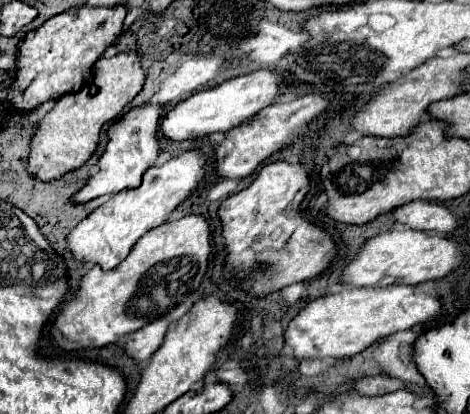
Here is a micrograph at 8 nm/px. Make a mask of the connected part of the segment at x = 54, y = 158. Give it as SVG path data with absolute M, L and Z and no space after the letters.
M123 52L113 58L99 58L93 66L91 80L75 94L65 94L53 106L53 110L39 122L27 158L29 174L39 180L59 180L63 174L81 168L99 142L103 124L117 118L123 108L139 94L145 82L145 70L141 68L141 56L135 52Z

